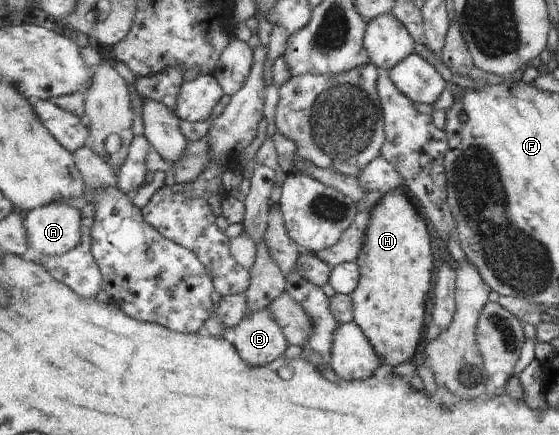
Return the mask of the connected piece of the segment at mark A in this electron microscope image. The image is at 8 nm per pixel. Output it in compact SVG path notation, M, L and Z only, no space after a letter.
M54 202L34 208L33 211L24 214L24 226L28 230L28 242L30 242L31 258L37 256L64 256L73 251L84 238L84 229L82 228L83 214L72 204L63 202Z

